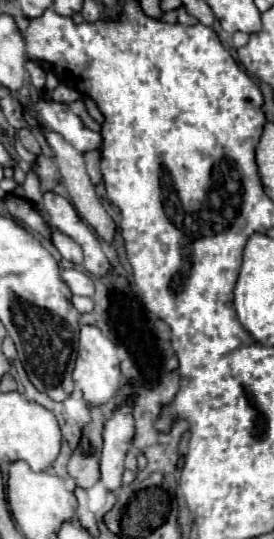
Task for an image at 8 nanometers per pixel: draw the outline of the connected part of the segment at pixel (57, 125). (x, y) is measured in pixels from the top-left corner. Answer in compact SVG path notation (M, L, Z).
M40 99L38 103L34 103L34 111L38 113L38 117L42 119L42 123L46 127L60 133L74 149L78 149L82 153L100 149L100 145L102 145L100 133L88 129L80 121L80 117L74 115L64 103L54 103L54 101L42 101Z

